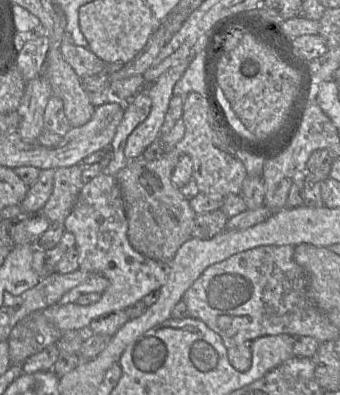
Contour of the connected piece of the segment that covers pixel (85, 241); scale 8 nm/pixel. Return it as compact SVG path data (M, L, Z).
M101 172L84 184L71 213L64 221L64 227L65 231L75 236L75 247L79 253L78 269L104 276L108 279L109 286L93 304L81 306L67 303L50 306L53 308L53 324L62 332L77 331L89 326L97 318L125 310L150 292L159 290L167 281L170 263L150 259L131 246L127 236L128 221L121 190L115 177Z

